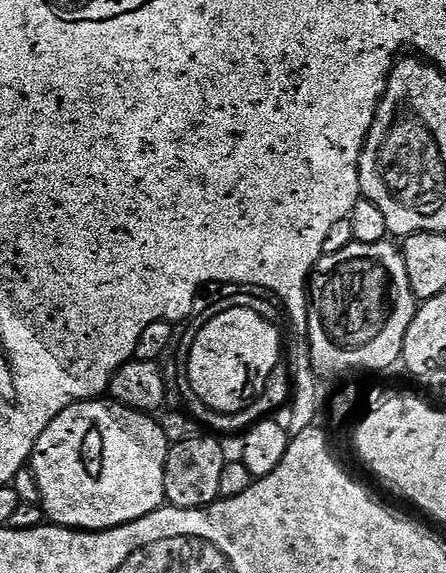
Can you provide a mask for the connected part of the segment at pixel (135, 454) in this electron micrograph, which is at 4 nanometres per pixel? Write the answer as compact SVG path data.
M109 399L77 401L71 407L67 407L63 410L63 412L50 423L47 427L47 431L43 431L43 435L39 435L39 439L33 448L31 472L41 492L39 504L41 508L45 510L46 518L48 518L52 524L61 525L65 529L96 531L99 529L114 529L120 525L126 525L135 519L143 519L143 515L153 513L156 509L162 508L162 506L166 504L165 464L167 463L170 444L170 441L165 438L165 432L161 430L160 424L158 424L150 414L140 413L134 409L129 409L125 405L118 405Z

